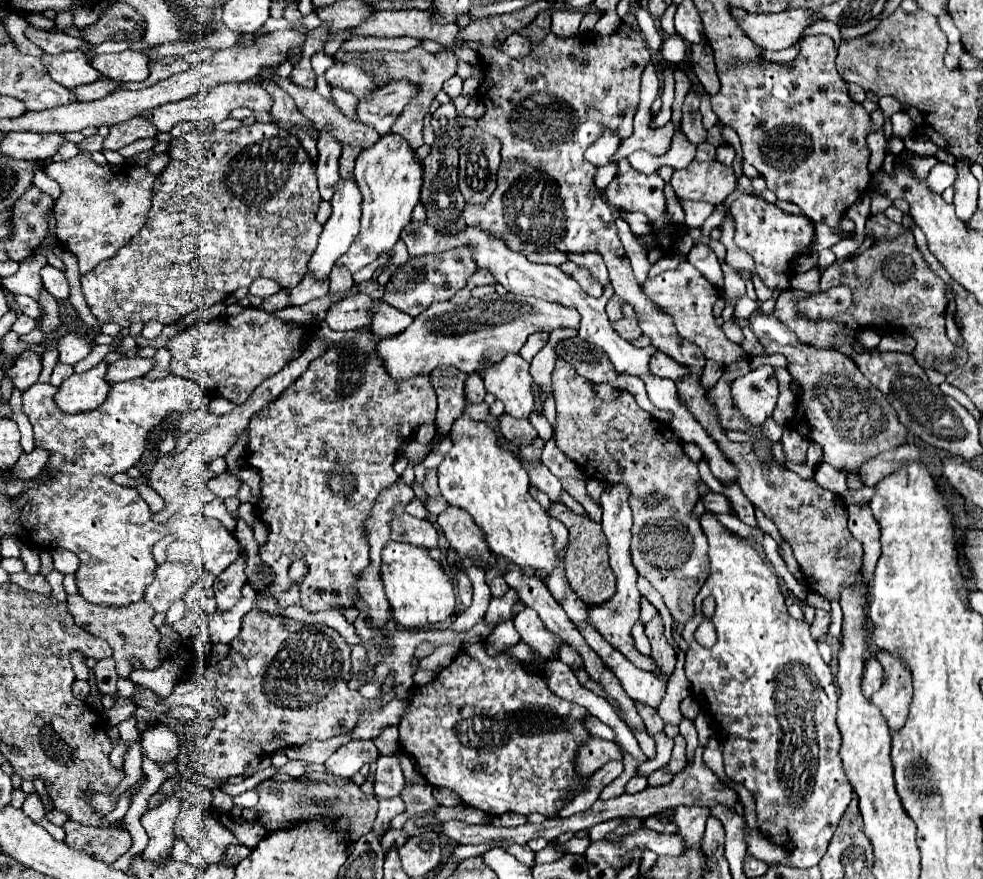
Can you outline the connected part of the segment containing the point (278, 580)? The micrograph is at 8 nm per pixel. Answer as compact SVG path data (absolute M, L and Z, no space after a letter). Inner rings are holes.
M372 332L366 334L358 334L352 340L340 340L340 342L332 342L328 346L328 350L310 362L308 370L304 374L300 374L300 378L288 386L276 400L272 400L264 410L256 412L248 424L248 450L246 450L246 462L248 466L256 468L260 472L262 484L260 484L260 502L258 502L258 512L262 522L268 526L270 534L268 534L268 542L260 548L260 556L262 562L266 566L270 566L270 570L276 574L274 582L270 586L266 586L262 590L262 594L276 594L276 602L280 602L280 606L304 606L306 610L344 610L344 608L352 608L354 602L354 582L356 582L356 574L360 570L364 570L368 566L368 542L364 538L364 522L370 514L370 506L374 506L380 490L392 486L392 482L396 482L396 472L392 468L392 462L398 456L398 448L402 442L406 442L408 438L412 438L414 430L424 424L424 422L434 422L436 416L436 392L430 384L430 380L426 376L414 376L408 380L394 380L392 376L388 376L386 368L382 366L382 360L376 358L376 344L378 338ZM294 560L304 560L308 566L308 574L294 582L288 578L288 568Z

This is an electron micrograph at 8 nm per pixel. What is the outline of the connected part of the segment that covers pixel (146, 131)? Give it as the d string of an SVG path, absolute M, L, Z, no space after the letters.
M136 116L122 124L110 126L110 136L104 140L104 150L120 150L126 144L132 144L140 138L154 138L154 136L156 136L156 130L152 130L152 126L144 122L144 118Z

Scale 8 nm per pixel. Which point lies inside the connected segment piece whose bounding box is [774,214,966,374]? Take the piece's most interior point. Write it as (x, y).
(893, 288)

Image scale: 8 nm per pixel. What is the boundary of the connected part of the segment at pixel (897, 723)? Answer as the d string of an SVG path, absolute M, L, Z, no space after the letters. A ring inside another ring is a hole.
M878 650L876 658L884 668L884 684L870 698L870 702L886 718L890 732L896 732L904 726L908 718L908 710L912 702L912 674L908 674L906 666L900 666L898 658L892 658L884 650Z

